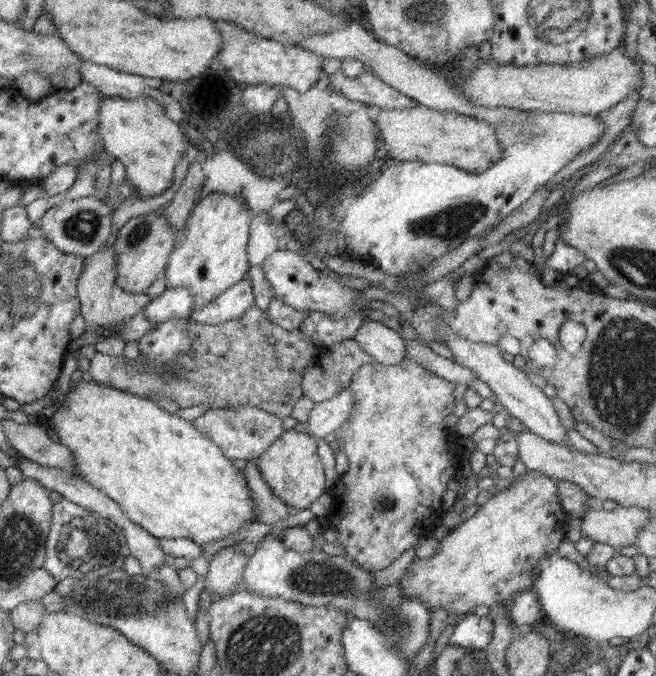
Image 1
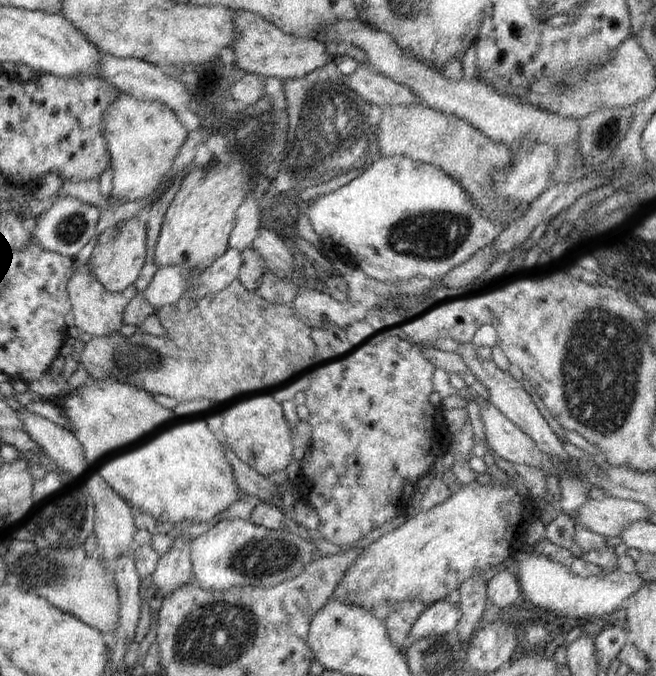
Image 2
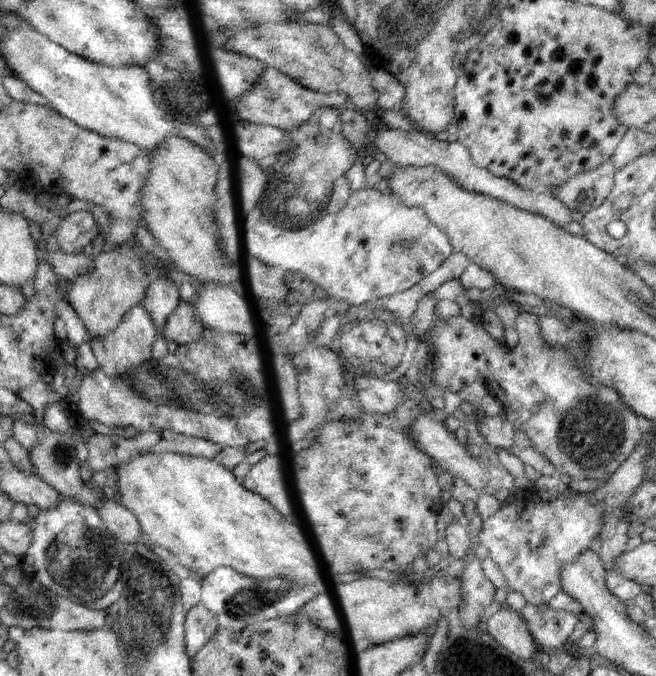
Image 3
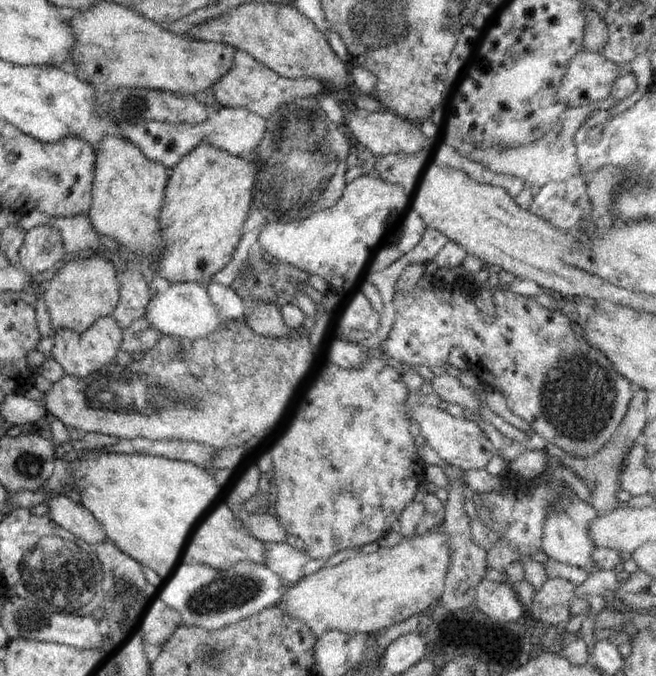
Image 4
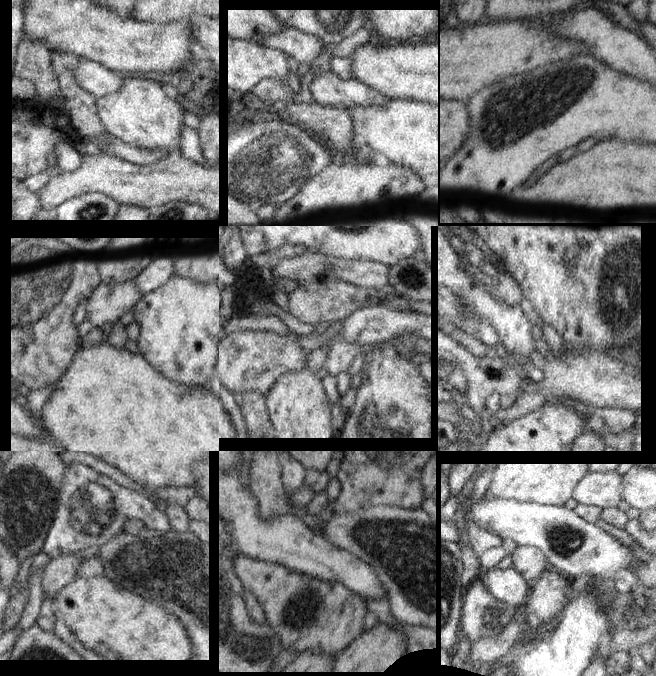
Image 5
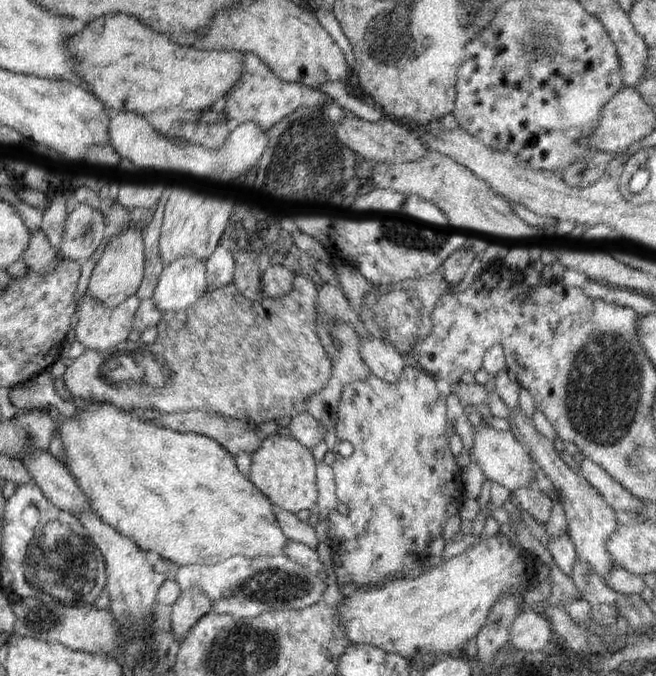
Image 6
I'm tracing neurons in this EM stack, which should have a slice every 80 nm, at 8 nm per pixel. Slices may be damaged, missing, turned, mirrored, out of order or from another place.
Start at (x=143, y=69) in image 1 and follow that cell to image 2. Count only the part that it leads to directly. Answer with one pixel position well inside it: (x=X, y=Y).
(x=114, y=10)

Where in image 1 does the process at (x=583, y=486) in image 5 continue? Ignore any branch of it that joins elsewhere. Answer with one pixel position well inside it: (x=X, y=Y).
(x=617, y=527)

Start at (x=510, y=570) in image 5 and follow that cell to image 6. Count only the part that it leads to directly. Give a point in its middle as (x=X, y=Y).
(x=453, y=671)

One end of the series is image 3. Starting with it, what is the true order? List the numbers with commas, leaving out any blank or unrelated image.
3, 4, 6, 2, 1, 5

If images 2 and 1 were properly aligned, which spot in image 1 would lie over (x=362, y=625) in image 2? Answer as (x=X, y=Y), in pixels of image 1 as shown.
(x=396, y=639)

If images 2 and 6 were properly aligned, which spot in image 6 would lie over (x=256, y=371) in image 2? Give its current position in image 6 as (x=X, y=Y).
(x=263, y=384)

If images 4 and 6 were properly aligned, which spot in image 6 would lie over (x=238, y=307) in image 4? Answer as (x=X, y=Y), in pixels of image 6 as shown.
(x=234, y=268)

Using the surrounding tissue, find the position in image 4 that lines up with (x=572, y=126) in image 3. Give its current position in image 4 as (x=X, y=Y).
(x=531, y=100)

